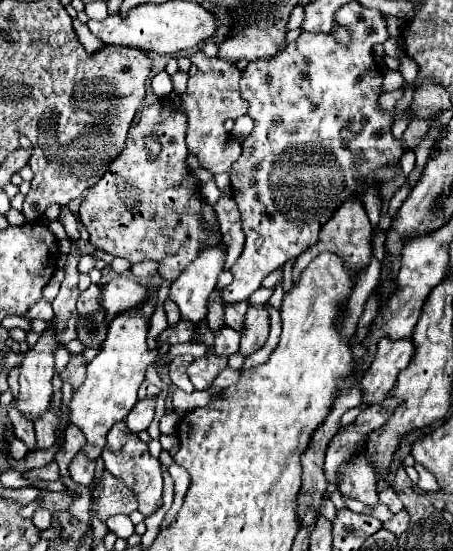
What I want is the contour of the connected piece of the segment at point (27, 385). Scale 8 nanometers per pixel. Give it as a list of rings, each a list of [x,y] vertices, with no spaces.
[[[49,322],[49,330],[41,332],[39,334],[39,342],[35,344],[35,348],[31,348],[23,362],[21,362],[21,376],[19,376],[19,398],[17,398],[17,410],[27,414],[27,420],[35,422],[41,414],[47,412],[49,408],[49,402],[51,402],[51,396],[53,396],[53,374],[55,374],[55,348],[59,346],[59,342],[55,340],[55,330],[51,328],[51,322]]]

